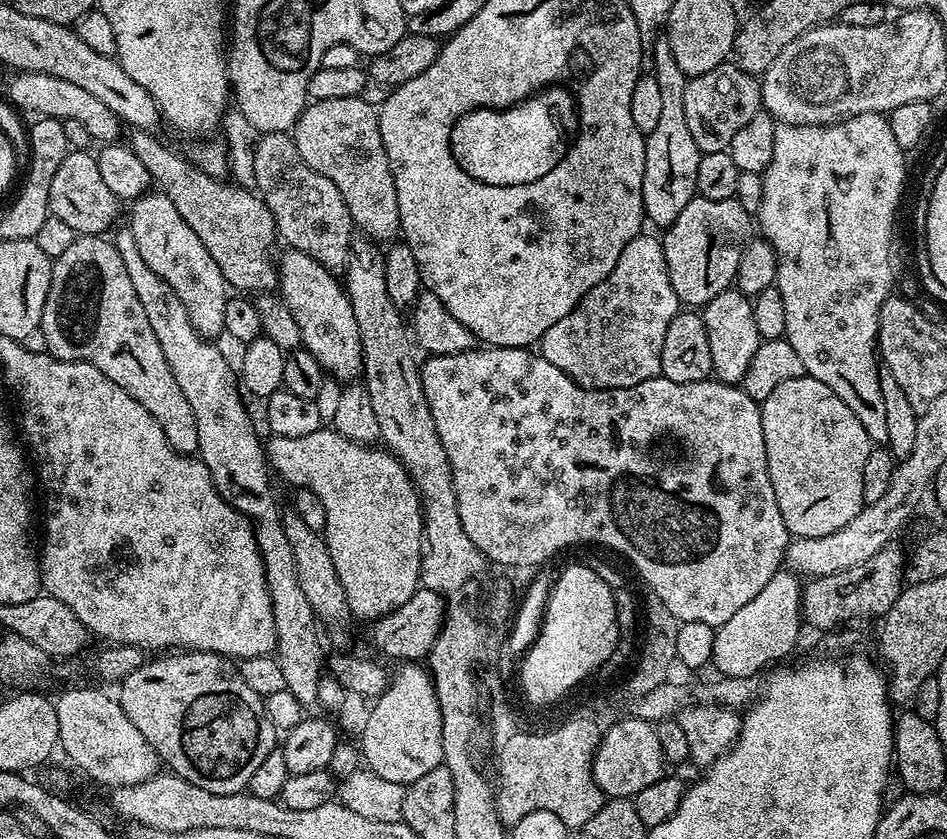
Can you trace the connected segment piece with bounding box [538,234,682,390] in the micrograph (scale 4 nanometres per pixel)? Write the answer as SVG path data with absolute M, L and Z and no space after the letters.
M641 234L626 242L608 277L595 284L572 307L572 312L566 314L566 318L558 318L558 322L554 322L550 330L546 330L546 334L538 341L538 352L582 388L633 388L661 375L662 342L666 342L666 330L670 330L670 322L681 308L680 299L668 273L663 243L657 237L655 240L652 236Z

